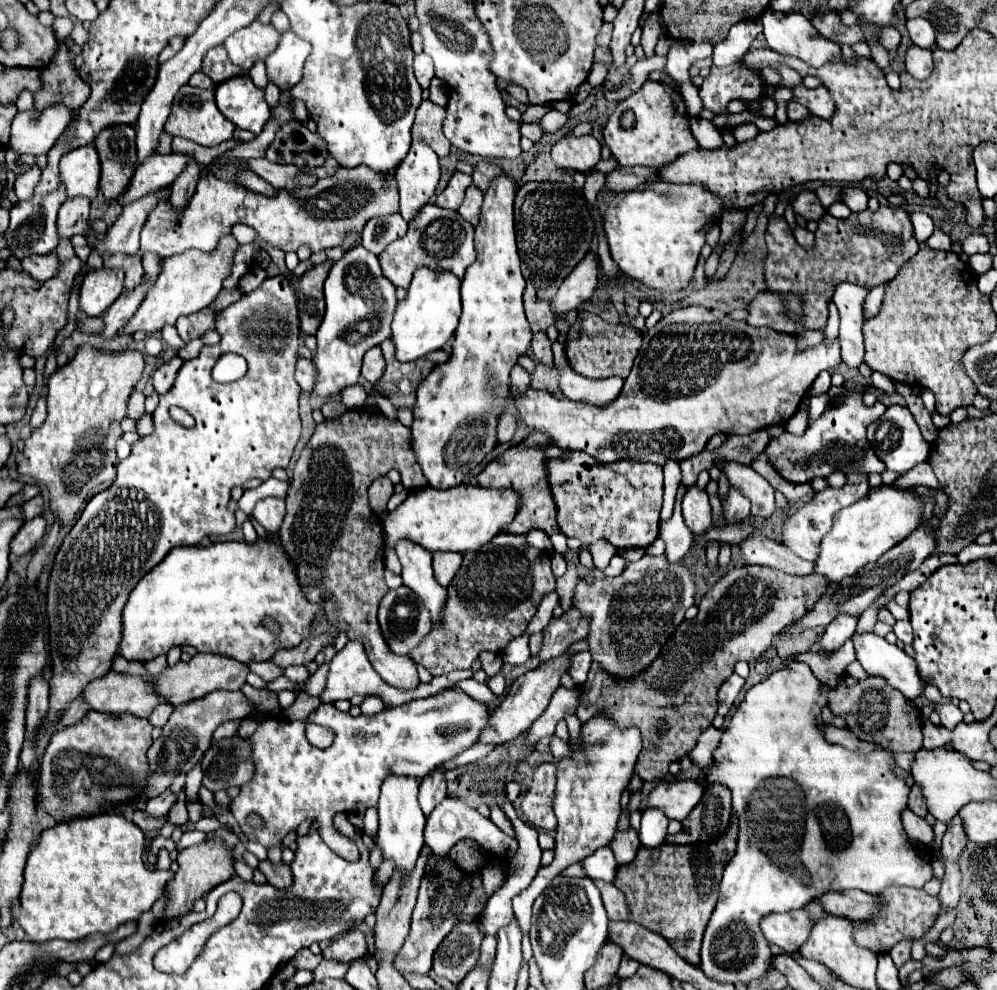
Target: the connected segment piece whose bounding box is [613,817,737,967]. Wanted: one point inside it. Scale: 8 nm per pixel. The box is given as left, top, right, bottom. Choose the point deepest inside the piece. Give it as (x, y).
(672, 890)

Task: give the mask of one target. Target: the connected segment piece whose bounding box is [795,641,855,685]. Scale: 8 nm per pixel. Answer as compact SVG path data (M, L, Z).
M845 641L845 645L841 649L837 649L835 653L831 653L831 655L799 653L795 657L795 661L807 663L819 681L827 681L827 685L835 685L837 677L841 677L845 667L855 661L855 651L853 651L853 643Z

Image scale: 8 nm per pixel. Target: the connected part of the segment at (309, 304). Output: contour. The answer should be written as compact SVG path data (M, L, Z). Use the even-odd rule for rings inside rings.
M323 261L309 269L297 283L297 301L299 301L299 319L301 319L301 333L315 335L323 313L325 313L325 299L323 299L323 283L329 275L333 261Z

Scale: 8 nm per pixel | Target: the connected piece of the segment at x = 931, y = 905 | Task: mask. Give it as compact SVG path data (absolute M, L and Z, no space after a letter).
M887 889L887 893L879 895L879 913L875 913L873 919L853 923L853 941L863 947L871 949L875 953L887 953L891 951L899 941L913 941L921 939L937 921L937 915L941 911L939 899L927 895L921 889Z

